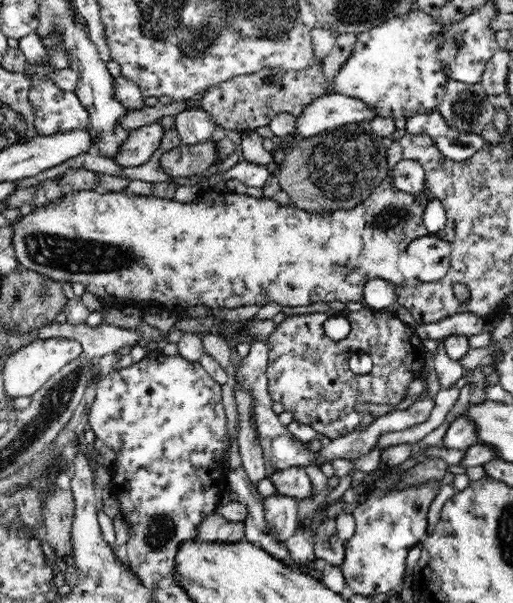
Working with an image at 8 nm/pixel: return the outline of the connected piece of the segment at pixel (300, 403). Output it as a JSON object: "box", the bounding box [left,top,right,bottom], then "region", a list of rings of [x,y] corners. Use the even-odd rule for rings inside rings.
{"box":[268,307,426,439],"region":[[[362,307],[359,311],[350,311],[344,308],[335,311],[329,308],[325,312],[305,313],[287,316],[283,322],[276,325],[275,331],[268,339],[268,391],[273,402],[281,402],[285,412],[293,414],[293,420],[308,425],[328,439],[351,434],[362,420],[357,417],[357,405],[405,405],[408,402],[407,389],[410,384],[420,377],[424,365],[426,350],[422,339],[417,335],[414,327],[399,320],[386,308]],[[331,316],[345,316],[351,324],[351,331],[345,339],[335,341],[324,330],[324,323]],[[363,351],[373,359],[371,373],[355,375],[349,367],[348,361],[352,354]]]}

